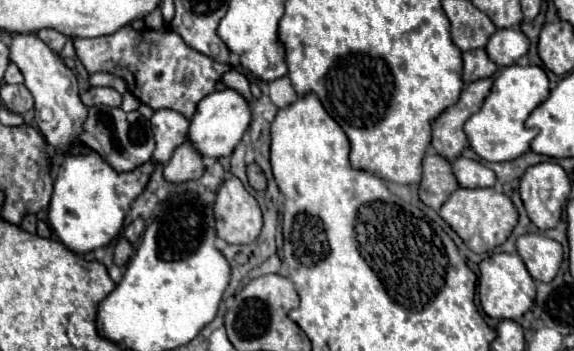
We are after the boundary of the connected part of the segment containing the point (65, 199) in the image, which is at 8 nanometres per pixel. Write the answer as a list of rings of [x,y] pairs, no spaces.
[[[97,152],[77,156],[67,154],[55,178],[55,188],[49,202],[47,218],[51,230],[65,244],[65,248],[79,256],[109,244],[121,232],[125,212],[143,192],[151,172],[151,164],[143,164],[133,172],[115,172]]]

